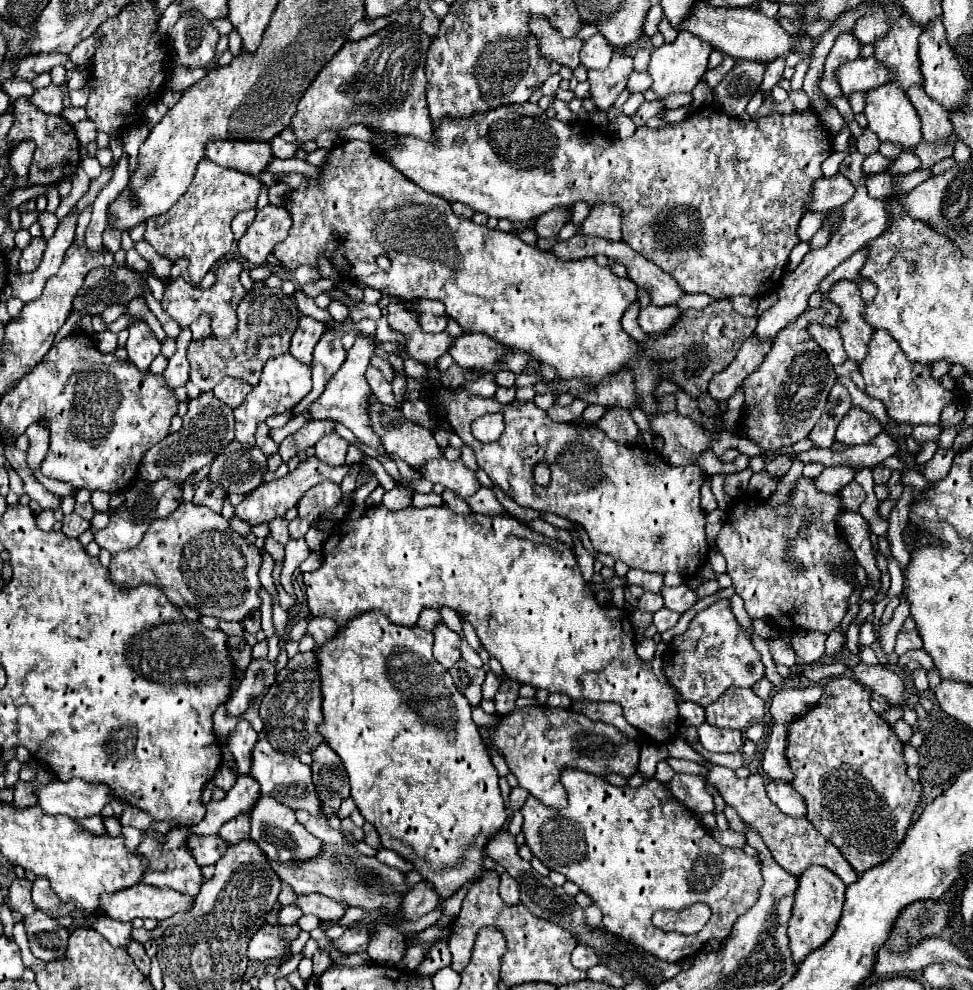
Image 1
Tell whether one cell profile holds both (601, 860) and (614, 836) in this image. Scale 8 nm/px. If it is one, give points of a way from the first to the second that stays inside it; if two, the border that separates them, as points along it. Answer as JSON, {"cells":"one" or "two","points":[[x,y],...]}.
{"cells":"one","points":[[605,838]]}

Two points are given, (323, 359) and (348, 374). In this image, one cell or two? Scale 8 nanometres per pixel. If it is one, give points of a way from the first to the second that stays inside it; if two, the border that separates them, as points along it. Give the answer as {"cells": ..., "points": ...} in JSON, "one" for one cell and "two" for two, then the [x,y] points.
{"cells":"two","points":[[309,408],[312,402],[316,402],[323,394],[328,380],[338,372],[340,366],[343,366],[343,363],[346,361],[347,352]]}

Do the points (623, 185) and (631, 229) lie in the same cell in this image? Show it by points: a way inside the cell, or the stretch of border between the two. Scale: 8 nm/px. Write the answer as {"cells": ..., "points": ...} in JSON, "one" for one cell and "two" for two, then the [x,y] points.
{"cells":"one","points":[[639,220]]}

